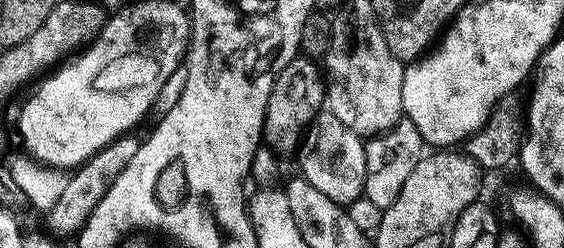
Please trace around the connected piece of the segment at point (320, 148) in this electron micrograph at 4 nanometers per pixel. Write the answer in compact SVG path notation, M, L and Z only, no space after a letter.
M327 111L317 113L316 120L308 126L299 146L299 176L303 177L310 187L322 191L326 199L334 199L334 203L349 207L356 200L363 198L366 183L366 151L365 138L358 136L346 123L338 123L338 119Z

